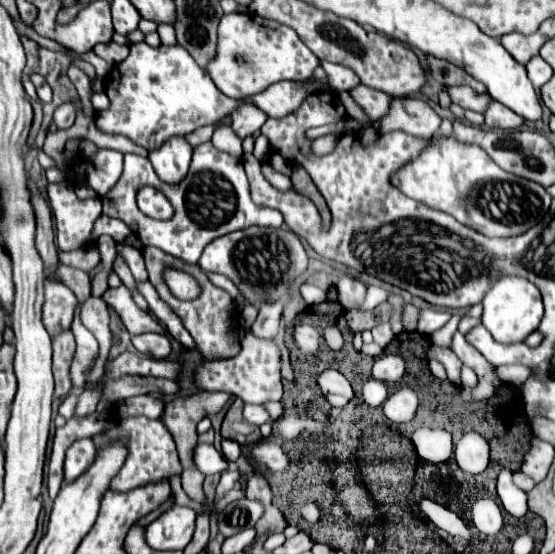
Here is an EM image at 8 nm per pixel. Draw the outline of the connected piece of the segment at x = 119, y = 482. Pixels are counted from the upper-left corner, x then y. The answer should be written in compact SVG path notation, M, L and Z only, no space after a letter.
M147 416L117 418L113 422L113 426L109 428L109 432L101 432L101 434L93 436L93 442L95 442L97 450L109 446L111 442L123 442L127 448L125 464L121 466L121 470L115 474L115 478L109 484L109 488L115 492L127 492L127 490L143 486L147 482L153 482L159 478L169 478L171 474L183 472L183 466L181 466L179 456L177 456L175 440L161 420L151 420Z

